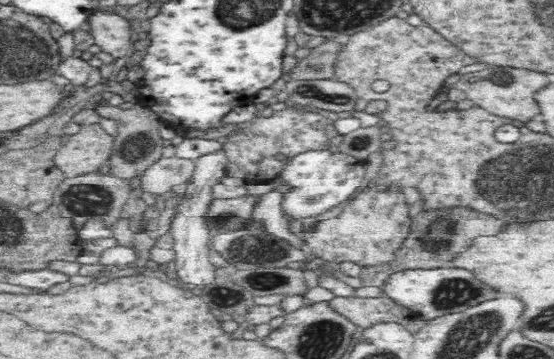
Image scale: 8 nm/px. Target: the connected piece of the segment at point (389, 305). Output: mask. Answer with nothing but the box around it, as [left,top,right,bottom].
[328,295,419,328]

